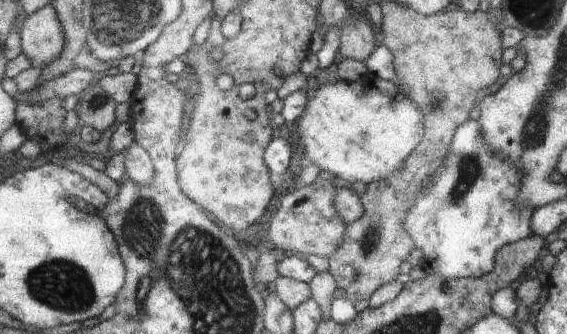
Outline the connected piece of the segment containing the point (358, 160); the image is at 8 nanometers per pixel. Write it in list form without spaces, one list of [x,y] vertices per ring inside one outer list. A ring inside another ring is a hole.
[[[368,71],[367,74],[361,76],[357,81],[346,80],[328,80],[322,82],[320,85],[313,86],[309,89],[309,100],[307,101],[304,113],[300,117],[298,122],[298,137],[299,143],[303,146],[303,155],[305,157],[305,163],[316,164],[321,171],[330,171],[337,177],[336,181],[350,186],[356,181],[361,181],[368,185],[370,182],[383,181],[384,178],[390,178],[392,174],[395,174],[396,170],[399,170],[400,166],[408,159],[408,155],[412,154],[415,147],[423,141],[423,135],[426,130],[426,124],[423,122],[423,111],[413,102],[408,96],[400,89],[400,85],[391,82],[390,80],[383,80],[380,76],[374,75]]]

